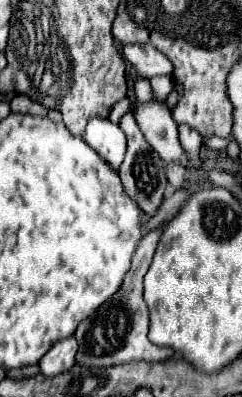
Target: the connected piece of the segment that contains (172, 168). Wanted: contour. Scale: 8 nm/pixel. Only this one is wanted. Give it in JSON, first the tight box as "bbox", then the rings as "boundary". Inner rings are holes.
{"bbox":[165,163,185,189],"boundary":[[[167,163],[165,173],[167,173],[169,183],[171,183],[175,189],[183,187],[183,181],[185,181],[185,169],[183,169],[181,163]]]}

